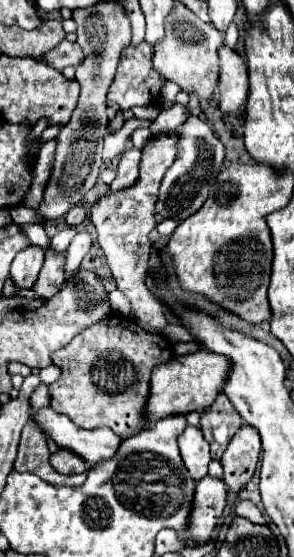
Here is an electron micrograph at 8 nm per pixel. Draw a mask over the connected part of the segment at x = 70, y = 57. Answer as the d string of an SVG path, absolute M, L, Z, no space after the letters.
M64 40L56 50L50 50L44 56L44 60L48 66L56 70L64 70L66 66L78 66L80 62L84 62L84 52L76 42Z

